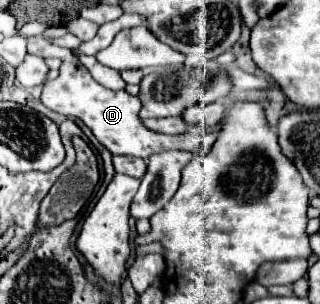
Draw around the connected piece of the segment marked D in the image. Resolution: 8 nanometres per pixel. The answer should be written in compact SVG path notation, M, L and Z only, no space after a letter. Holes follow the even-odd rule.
M30 36L25 38L28 40L29 52L40 55L43 58L62 59L60 65L60 75L52 81L46 81L44 89L42 89L42 97L40 101L56 111L62 113L66 117L78 117L84 121L84 125L94 133L94 137L112 153L112 155L134 155L134 157L142 157L148 159L154 153L166 151L166 149L182 149L182 151L196 151L200 153L202 145L204 145L204 135L160 135L160 133L152 133L150 129L144 129L138 111L140 111L140 99L130 95L126 89L122 91L112 91L102 87L98 81L94 81L94 77L90 75L90 71L78 61L76 55L72 55L70 49L58 47L48 43L41 36ZM48 45L50 52L44 52L44 48Z

